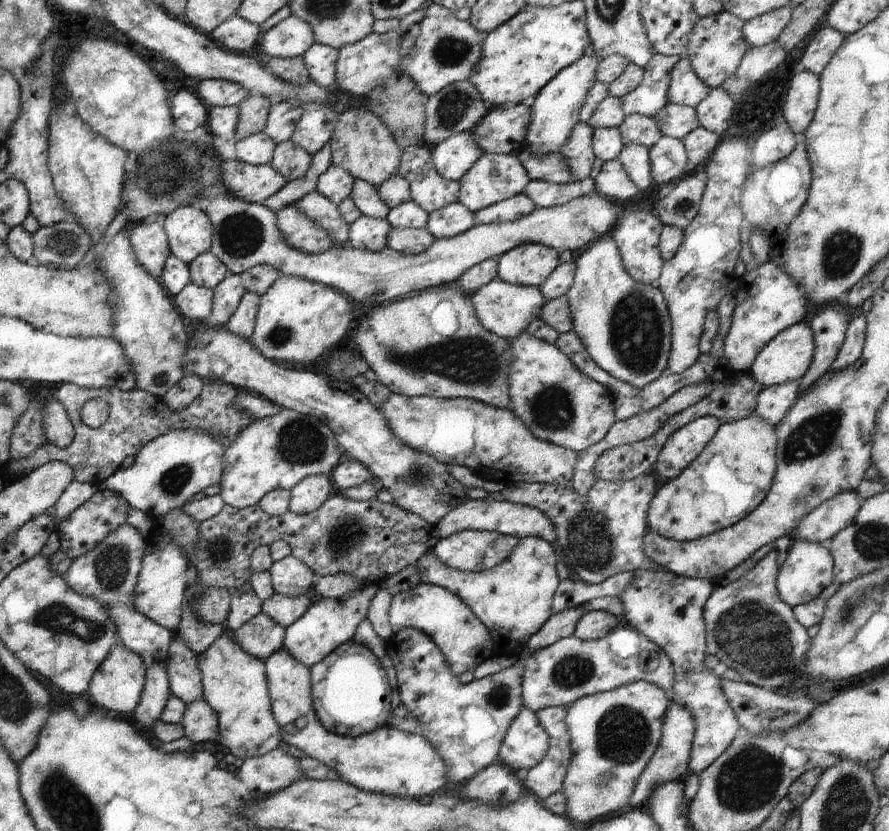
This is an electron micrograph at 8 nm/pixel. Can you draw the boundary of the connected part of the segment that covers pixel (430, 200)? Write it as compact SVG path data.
M420 145L403 149L398 175L409 184L411 200L428 214L458 203L460 184L440 176L434 168L430 148Z

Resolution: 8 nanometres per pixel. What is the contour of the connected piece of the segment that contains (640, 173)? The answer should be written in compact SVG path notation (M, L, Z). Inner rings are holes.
M625 143L617 159L622 163L626 174L640 191L646 190L646 188L654 184L649 148L642 145Z

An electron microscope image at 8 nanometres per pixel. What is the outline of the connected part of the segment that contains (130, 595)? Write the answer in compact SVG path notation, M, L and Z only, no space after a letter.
M128 522L121 524L120 528L116 528L104 538L104 542L95 544L84 556L73 559L70 568L64 574L64 580L76 594L96 598L102 604L102 608L110 609L108 616L116 624L119 643L124 644L130 652L136 652L140 657L142 654L150 654L156 662L165 662L169 656L168 648L174 633L152 622L134 608L134 588L138 582L146 547L147 544L139 530Z

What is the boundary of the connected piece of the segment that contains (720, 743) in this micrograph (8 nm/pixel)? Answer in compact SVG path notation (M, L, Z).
M640 570L632 574L632 582L618 594L624 607L624 617L652 642L661 646L674 666L676 678L671 699L688 708L696 724L692 743L689 770L700 774L728 748L741 727L730 708L728 698L722 692L719 675L706 668L706 627L704 605L716 585L706 579L680 577L668 570Z

